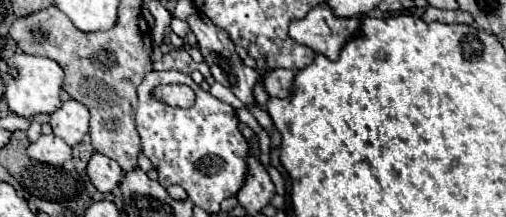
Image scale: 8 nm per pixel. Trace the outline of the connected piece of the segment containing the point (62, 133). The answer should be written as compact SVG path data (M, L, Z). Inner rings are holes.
M77 100L63 102L63 106L51 114L51 128L53 134L69 146L77 146L89 134L89 110Z

